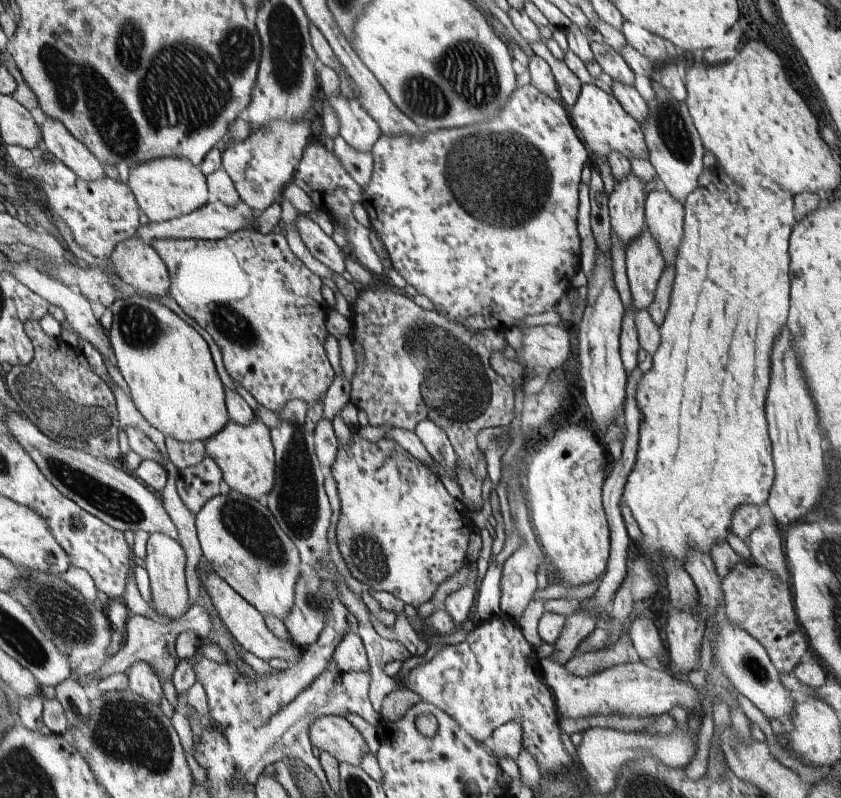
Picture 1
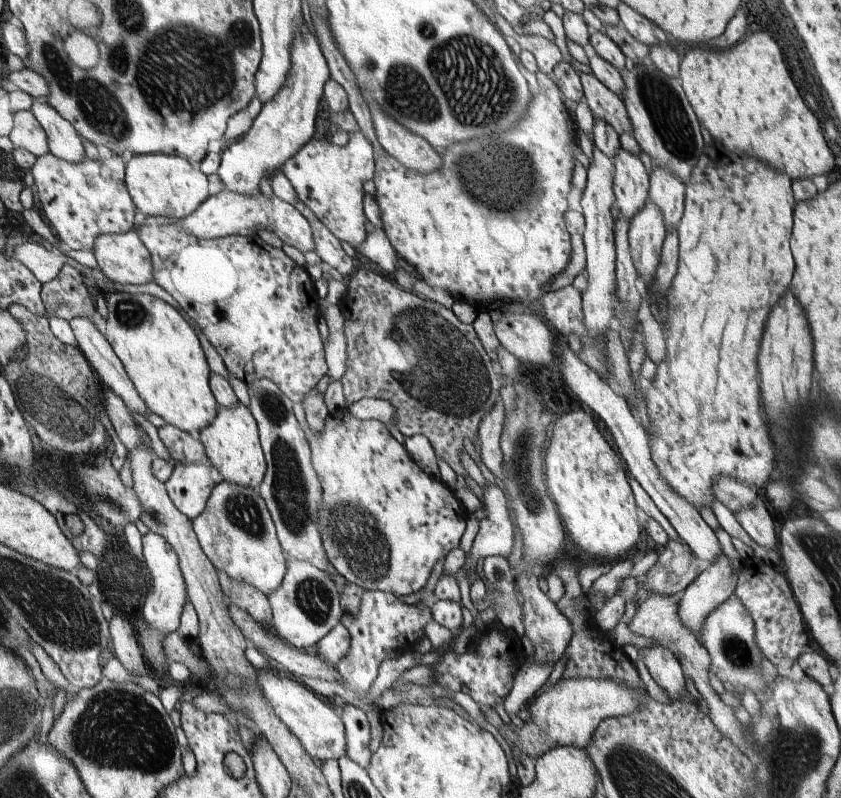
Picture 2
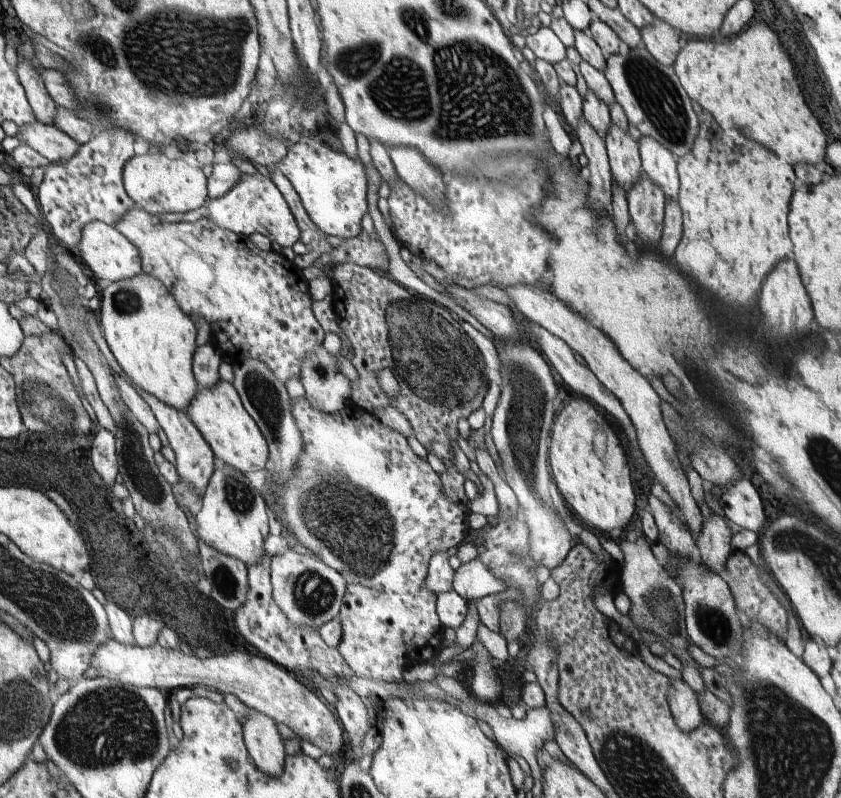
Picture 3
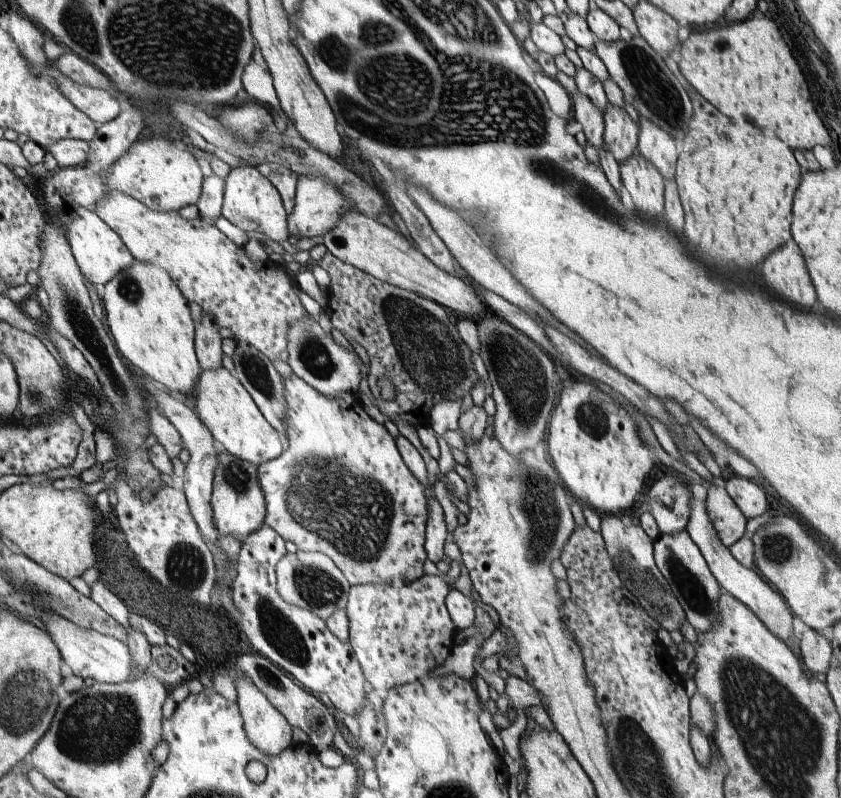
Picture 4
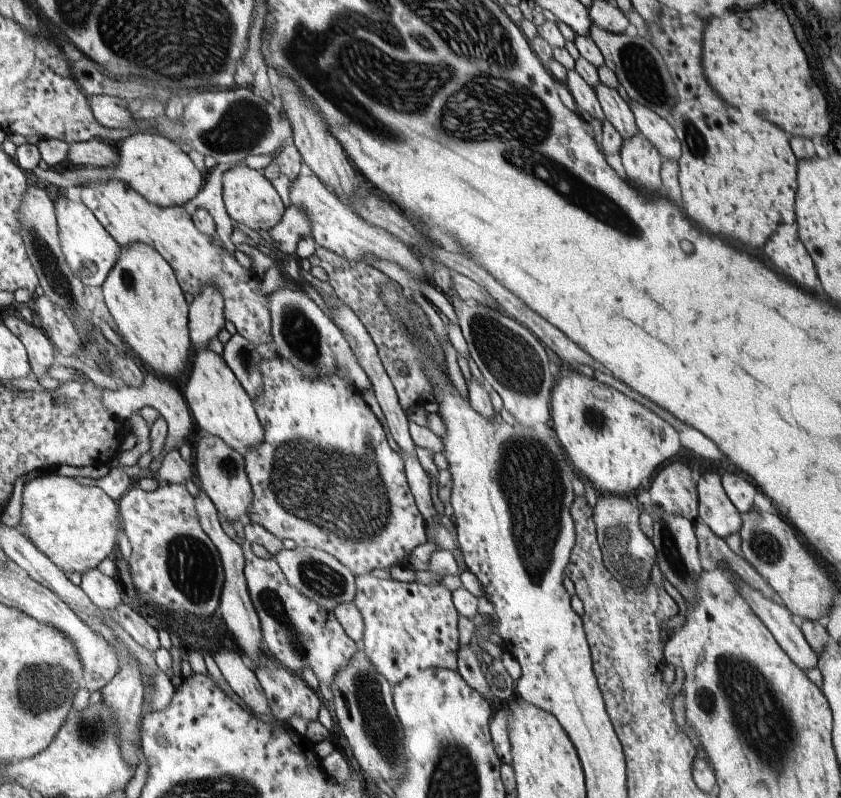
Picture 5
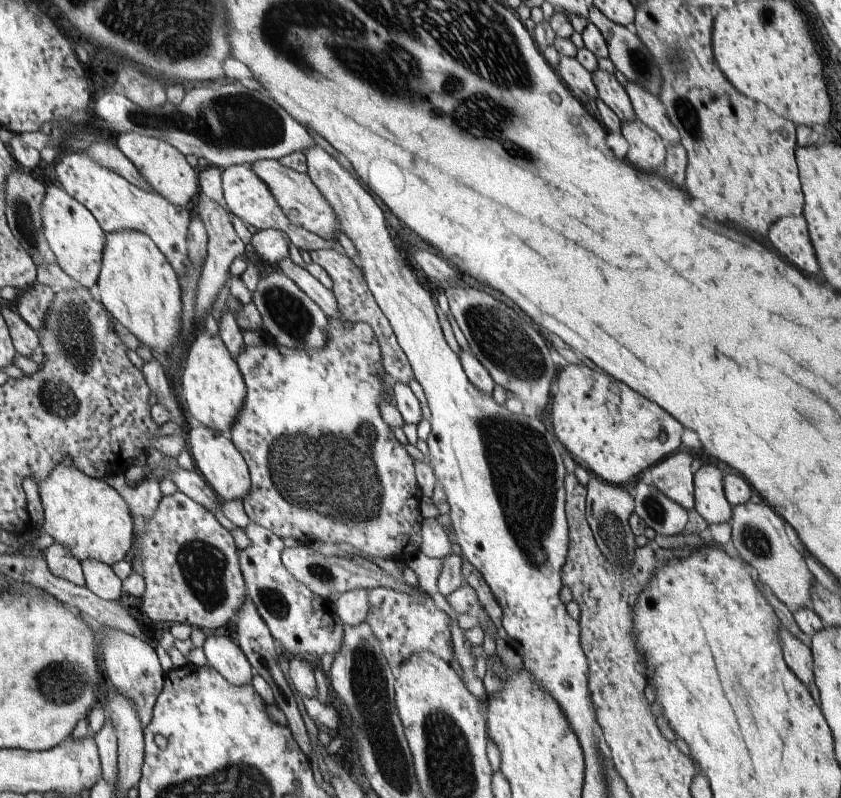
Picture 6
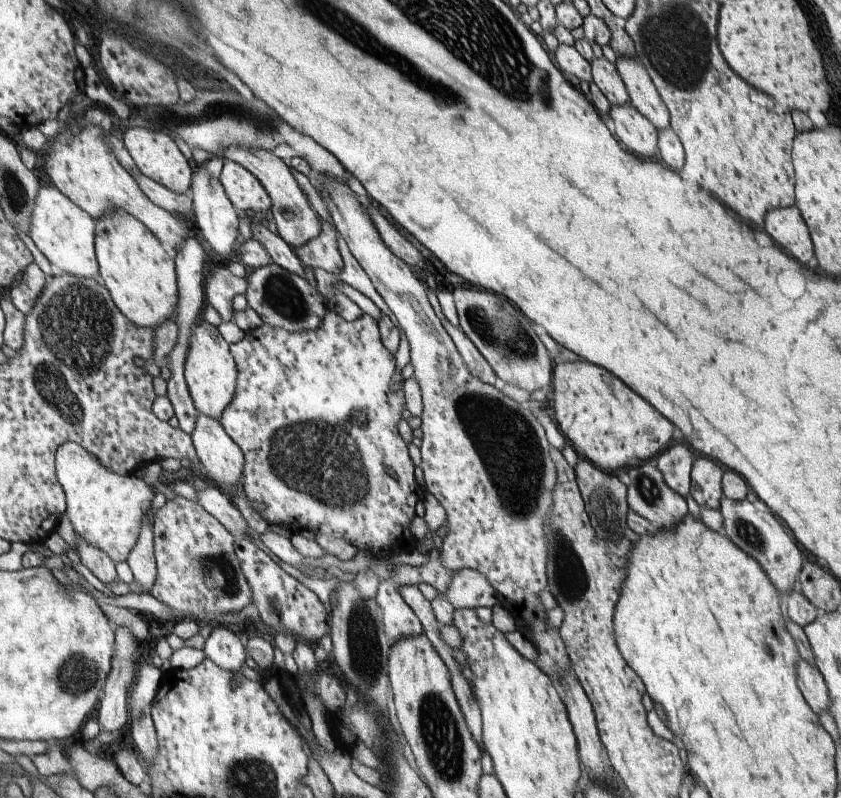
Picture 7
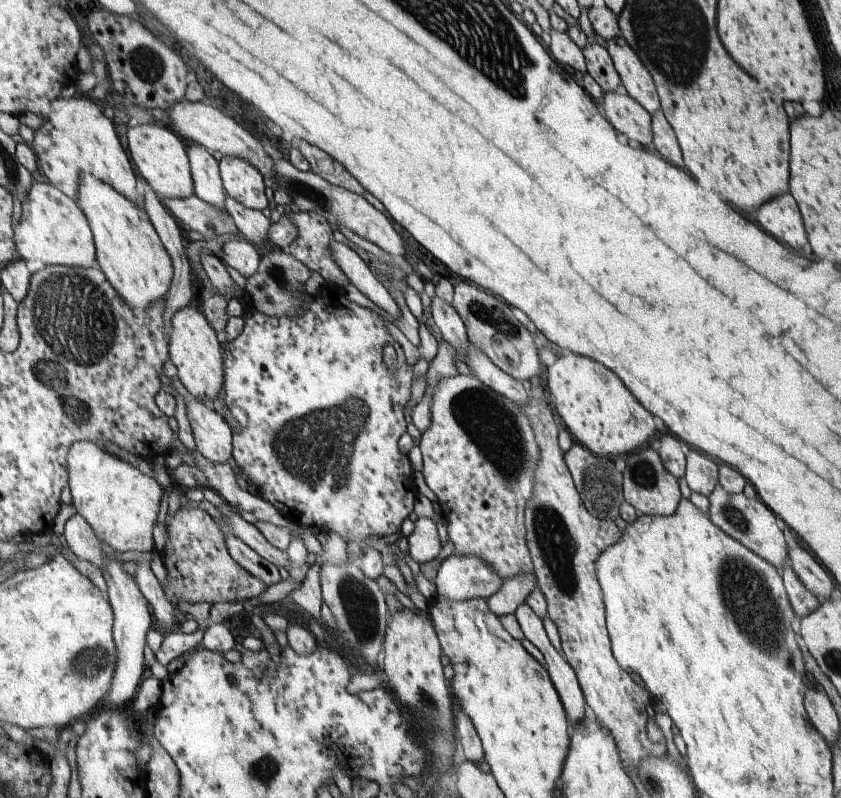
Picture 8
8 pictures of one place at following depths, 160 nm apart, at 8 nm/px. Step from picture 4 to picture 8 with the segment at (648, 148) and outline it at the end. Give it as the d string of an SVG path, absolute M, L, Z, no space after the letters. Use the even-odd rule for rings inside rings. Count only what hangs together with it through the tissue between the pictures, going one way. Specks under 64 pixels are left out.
M615 36L606 42L614 68L621 78L621 90L628 92L651 115L656 113L661 108L661 98L647 67L624 37Z

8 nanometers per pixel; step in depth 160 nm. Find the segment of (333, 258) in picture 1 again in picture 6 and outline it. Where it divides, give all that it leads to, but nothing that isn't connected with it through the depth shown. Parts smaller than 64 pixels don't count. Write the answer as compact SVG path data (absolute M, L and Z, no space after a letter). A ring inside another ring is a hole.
M250 165L228 166L221 174L221 181L227 210L234 216L238 216L244 224L254 226L258 230L276 229L282 231L298 250L302 249L310 252L321 249L336 249L339 253L345 255L344 249L337 239L325 239L319 237L318 234L314 234L314 232L302 228L302 226L292 224L278 206L266 183L252 170Z

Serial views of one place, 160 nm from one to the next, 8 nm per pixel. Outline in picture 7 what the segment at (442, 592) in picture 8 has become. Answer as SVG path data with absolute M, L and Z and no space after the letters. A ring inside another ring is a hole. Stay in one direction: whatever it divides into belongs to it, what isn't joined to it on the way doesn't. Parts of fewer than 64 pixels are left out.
M476 569L453 571L444 595L455 609L493 607L500 602L495 588Z

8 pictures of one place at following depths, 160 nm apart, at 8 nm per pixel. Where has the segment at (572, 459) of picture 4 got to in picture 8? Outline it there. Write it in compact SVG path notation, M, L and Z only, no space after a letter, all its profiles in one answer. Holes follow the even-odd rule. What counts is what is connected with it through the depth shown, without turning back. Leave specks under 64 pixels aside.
M566 352L566 355L560 355L554 364L547 368L546 374L548 390L554 396L552 408L555 416L560 423L567 426L573 440L584 445L591 453L615 459L620 454L626 455L650 443L657 426L654 416L638 402L620 378L600 362L584 355Z

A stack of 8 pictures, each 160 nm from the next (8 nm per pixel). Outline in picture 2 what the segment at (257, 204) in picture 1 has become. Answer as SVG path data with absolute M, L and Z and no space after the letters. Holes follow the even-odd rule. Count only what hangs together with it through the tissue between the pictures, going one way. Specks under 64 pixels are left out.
M304 21L301 29L293 36L291 67L285 85L281 86L273 99L263 104L260 114L245 136L220 152L221 161L216 174L226 191L250 196L256 194L260 191L260 180L272 178L293 154L315 136L318 104L323 86L330 78L329 66L317 38Z

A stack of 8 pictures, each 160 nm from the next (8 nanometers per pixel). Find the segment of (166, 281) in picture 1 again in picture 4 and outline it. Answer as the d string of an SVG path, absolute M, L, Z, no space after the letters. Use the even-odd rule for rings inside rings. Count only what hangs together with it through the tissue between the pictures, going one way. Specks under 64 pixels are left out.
M78 206L73 210L71 221L63 229L75 261L88 284L105 285L108 281L112 281L122 270L132 266L134 258L129 247L125 245L117 231L94 211Z

